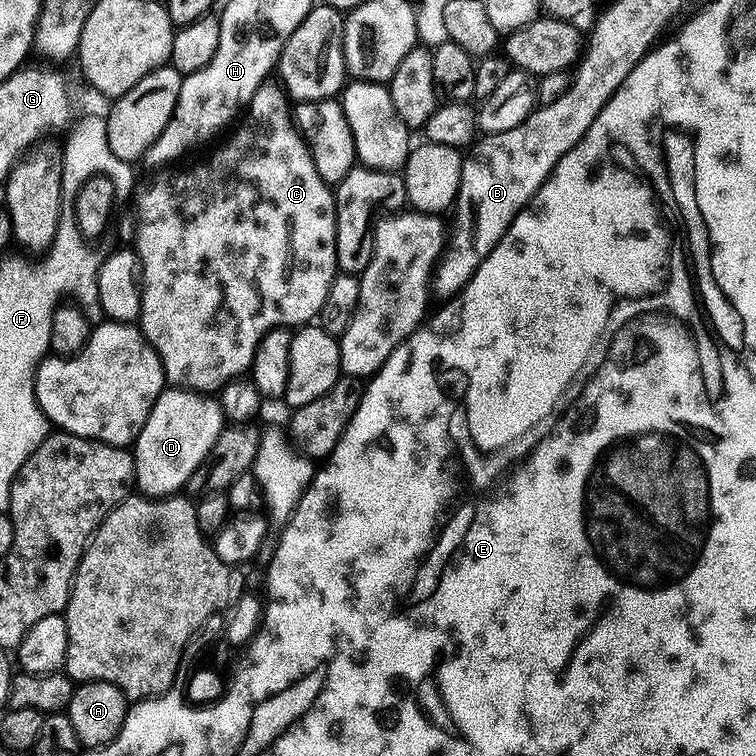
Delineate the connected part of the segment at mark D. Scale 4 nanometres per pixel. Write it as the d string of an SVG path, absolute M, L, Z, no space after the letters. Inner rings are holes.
M168 386L154 402L144 424L139 425L134 447L136 470L134 484L149 498L163 498L181 491L187 480L195 477L196 471L210 454L220 431L226 426L226 417L220 409L220 401L215 395L195 391L187 386Z

